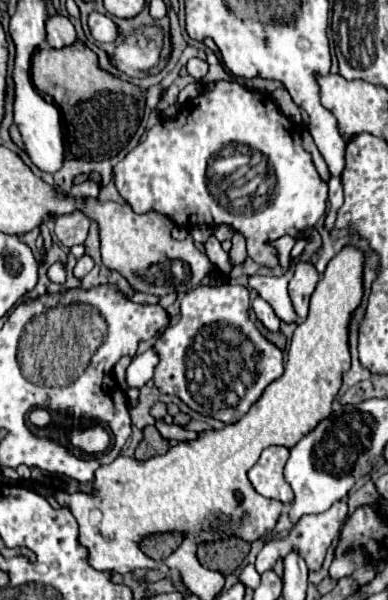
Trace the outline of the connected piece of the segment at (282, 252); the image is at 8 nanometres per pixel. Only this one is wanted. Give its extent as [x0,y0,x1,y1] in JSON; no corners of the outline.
[274,236,296,268]

